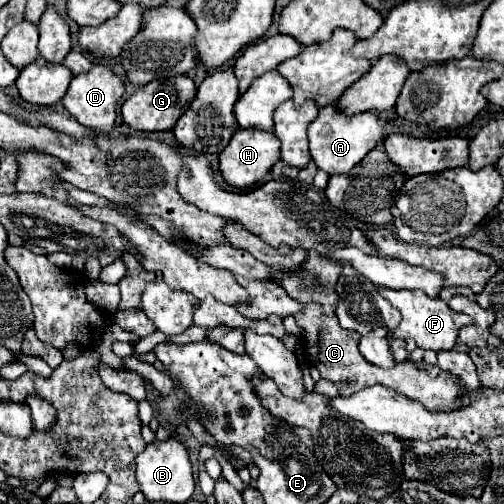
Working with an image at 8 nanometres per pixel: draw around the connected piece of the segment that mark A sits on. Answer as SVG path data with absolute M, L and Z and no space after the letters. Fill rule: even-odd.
M329 104L319 110L319 116L309 126L309 150L317 168L327 174L347 174L355 164L359 164L379 142L383 140L381 120L375 112L353 114L347 120L347 114L337 108L337 104Z

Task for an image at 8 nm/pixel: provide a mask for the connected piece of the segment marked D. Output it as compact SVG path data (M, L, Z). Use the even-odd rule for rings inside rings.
M95 64L91 66L89 72L83 72L79 76L75 76L69 84L67 94L63 96L63 106L65 110L75 116L79 120L79 124L83 126L91 126L99 132L111 132L115 126L115 108L117 108L117 100L125 94L125 82L123 76L115 74L111 68Z

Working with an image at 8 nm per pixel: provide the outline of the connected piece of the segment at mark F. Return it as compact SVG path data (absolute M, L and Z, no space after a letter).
M377 288L377 292L389 300L399 312L401 312L401 322L399 326L393 330L393 338L413 338L417 342L417 346L425 348L425 350L451 350L457 342L457 332L463 324L471 324L473 320L465 314L453 312L443 300L437 298L429 298L427 294L419 292L419 290L391 290L391 288Z

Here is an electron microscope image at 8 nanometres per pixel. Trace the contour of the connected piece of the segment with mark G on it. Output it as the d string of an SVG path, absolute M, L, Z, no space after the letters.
M173 76L173 78L161 78L151 80L149 84L137 88L121 106L121 114L125 124L129 124L133 130L171 130L175 122L181 118L181 114L189 108L189 104L195 98L195 82L189 76Z

